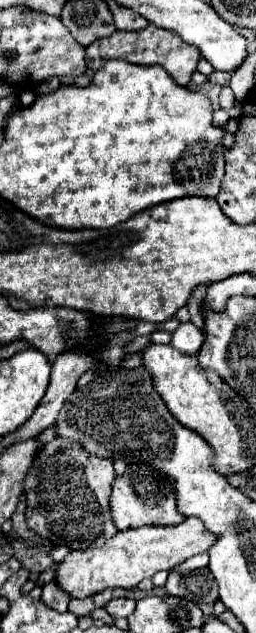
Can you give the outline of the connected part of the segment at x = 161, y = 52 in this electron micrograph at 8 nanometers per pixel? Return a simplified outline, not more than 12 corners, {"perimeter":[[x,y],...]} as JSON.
{"perimeter":[[148,25],[116,31],[86,47],[90,65],[126,59],[160,65],[188,85],[200,51]]}

